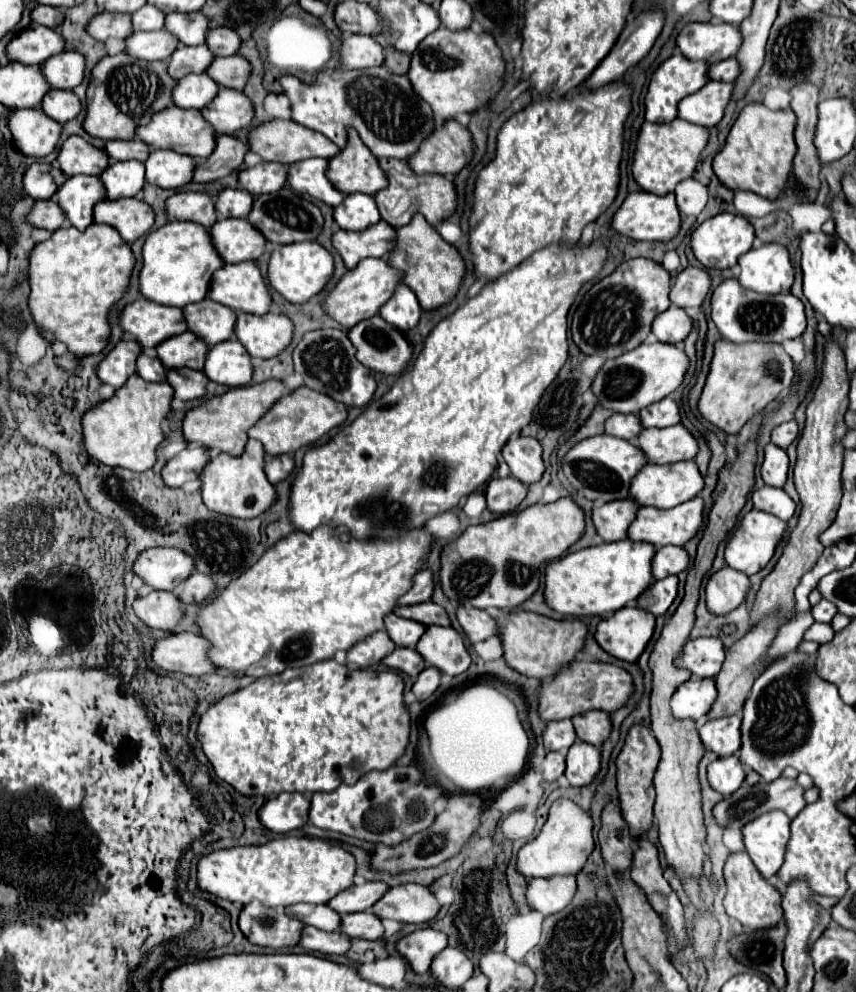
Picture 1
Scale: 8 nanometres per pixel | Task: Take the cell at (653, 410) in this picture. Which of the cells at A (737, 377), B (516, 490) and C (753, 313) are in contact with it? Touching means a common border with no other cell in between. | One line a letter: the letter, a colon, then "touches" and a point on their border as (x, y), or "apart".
A: apart
B: apart
C: apart

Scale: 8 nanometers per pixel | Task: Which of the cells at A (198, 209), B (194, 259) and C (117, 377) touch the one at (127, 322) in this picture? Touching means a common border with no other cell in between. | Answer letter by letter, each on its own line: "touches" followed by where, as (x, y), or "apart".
A: apart
B: touches (160, 303)
C: touches (137, 341)

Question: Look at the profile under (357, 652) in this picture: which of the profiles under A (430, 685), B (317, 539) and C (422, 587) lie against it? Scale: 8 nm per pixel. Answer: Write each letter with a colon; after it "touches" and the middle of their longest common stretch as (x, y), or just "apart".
A: apart
B: touches (365, 638)
C: apart

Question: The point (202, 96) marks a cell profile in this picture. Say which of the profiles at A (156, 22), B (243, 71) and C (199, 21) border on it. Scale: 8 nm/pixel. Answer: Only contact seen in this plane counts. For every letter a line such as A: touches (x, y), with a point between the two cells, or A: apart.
A: apart
B: touches (212, 79)
C: apart

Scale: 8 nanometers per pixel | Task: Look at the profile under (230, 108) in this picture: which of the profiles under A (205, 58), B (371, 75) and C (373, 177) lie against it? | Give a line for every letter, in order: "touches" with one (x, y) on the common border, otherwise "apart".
A: apart
B: apart
C: apart

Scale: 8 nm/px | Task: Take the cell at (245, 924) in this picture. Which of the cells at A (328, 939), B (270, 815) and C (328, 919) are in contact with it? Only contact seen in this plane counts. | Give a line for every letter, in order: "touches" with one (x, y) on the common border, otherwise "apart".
A: touches (301, 934)
B: apart
C: touches (294, 916)

